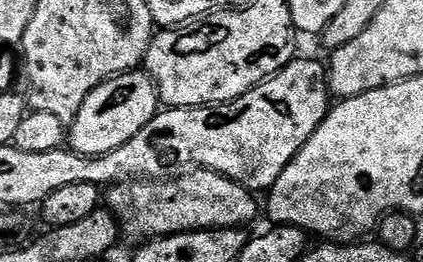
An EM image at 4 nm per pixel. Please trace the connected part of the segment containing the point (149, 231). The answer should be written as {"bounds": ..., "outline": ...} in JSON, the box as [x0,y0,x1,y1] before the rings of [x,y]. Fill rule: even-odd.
{"bounds":[105,167,260,239],"outline":[[[201,167],[187,173],[190,174],[178,181],[178,197],[166,197],[162,183],[118,183],[109,190],[111,193],[107,197],[105,194],[105,204],[120,214],[125,232],[127,229],[146,239],[169,237],[171,233],[195,233],[197,229],[246,227],[260,213],[259,202],[257,205],[250,198],[253,197],[251,190],[245,189],[230,177]]]}

